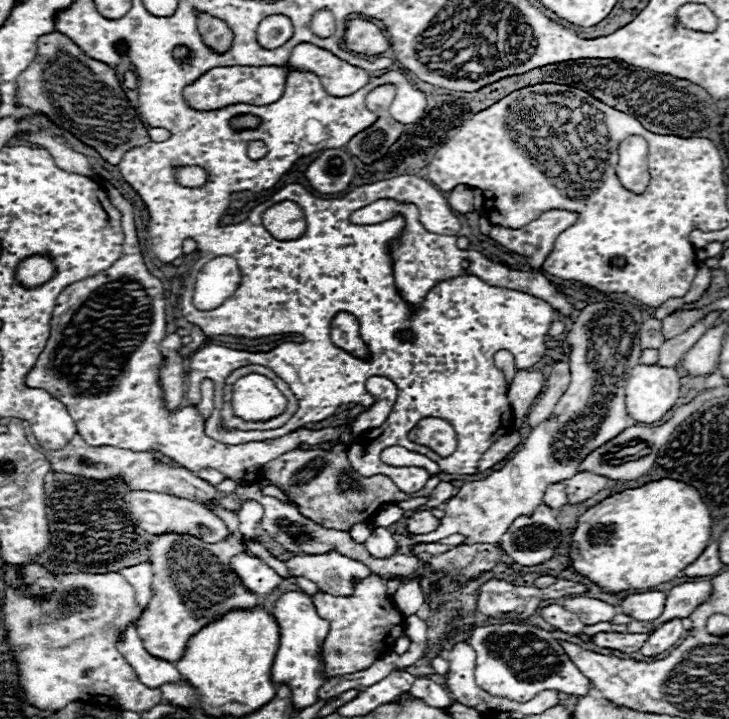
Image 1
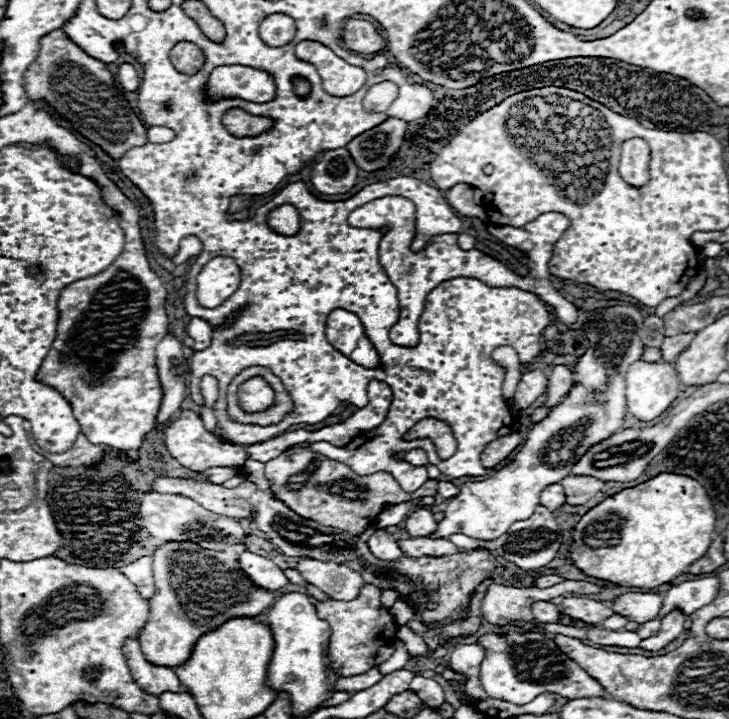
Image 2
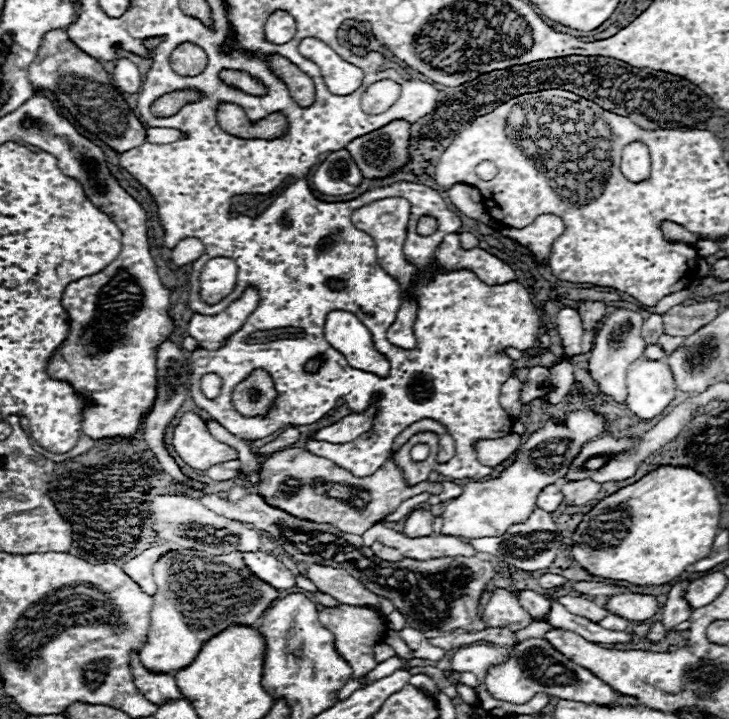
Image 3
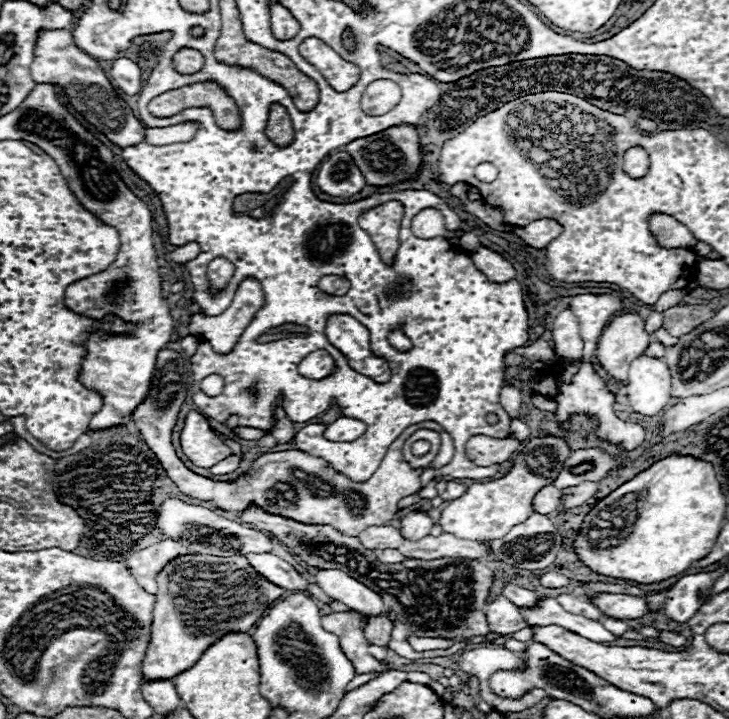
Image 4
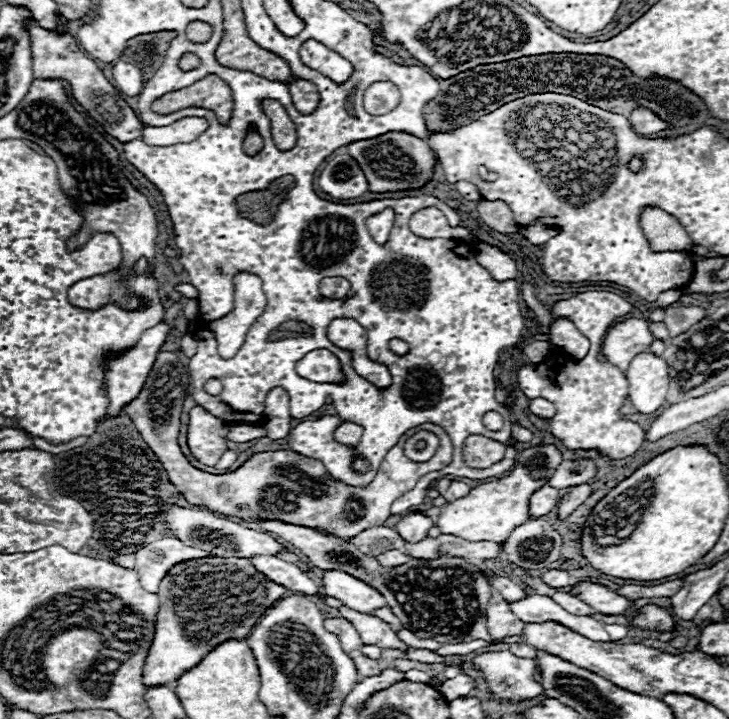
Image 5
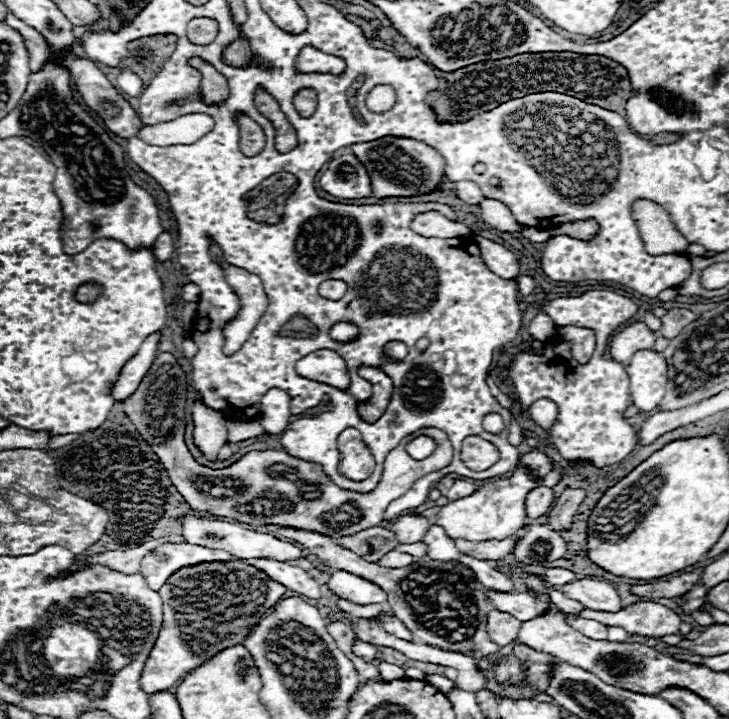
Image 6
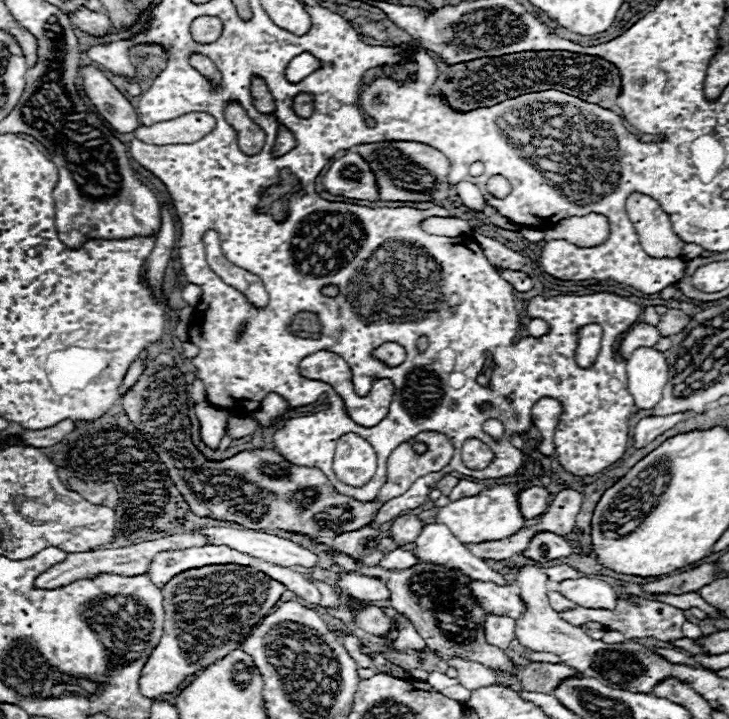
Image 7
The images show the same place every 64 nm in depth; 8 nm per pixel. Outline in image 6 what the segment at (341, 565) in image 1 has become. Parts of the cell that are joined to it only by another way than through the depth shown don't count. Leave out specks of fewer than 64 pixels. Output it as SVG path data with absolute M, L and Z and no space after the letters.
M334 570L330 580L328 580L328 590L342 598L342 600L350 600L352 604L384 604L386 602L386 594L382 592L382 588L378 588L376 584L370 584L368 580L354 576L350 572L344 570Z

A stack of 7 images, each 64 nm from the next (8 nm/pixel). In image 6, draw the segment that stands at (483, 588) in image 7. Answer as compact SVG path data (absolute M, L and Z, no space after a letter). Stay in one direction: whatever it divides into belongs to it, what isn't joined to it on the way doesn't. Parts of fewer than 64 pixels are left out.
M486 590L486 594L498 610L510 612L514 618L518 618L522 622L538 618L550 610L550 604L546 600L540 600L532 594L524 594L524 592L504 594L504 592L494 592L494 590Z

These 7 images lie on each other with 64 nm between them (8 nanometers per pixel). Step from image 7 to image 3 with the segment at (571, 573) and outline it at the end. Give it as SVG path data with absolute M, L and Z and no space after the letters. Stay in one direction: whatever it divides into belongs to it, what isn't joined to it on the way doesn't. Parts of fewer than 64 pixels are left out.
M544 574L544 576L538 578L538 582L540 582L542 588L554 588L554 586L566 584L568 580L564 576L560 576L560 574Z

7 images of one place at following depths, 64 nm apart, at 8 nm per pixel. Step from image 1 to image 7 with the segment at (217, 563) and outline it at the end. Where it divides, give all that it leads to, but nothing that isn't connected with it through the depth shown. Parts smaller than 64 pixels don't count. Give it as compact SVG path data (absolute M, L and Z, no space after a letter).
M212 564L176 574L170 584L162 588L166 614L164 634L142 668L140 692L146 698L158 698L160 694L174 692L186 676L196 674L226 656L230 650L240 648L252 626L256 626L258 620L276 606L284 592L284 584L250 566Z

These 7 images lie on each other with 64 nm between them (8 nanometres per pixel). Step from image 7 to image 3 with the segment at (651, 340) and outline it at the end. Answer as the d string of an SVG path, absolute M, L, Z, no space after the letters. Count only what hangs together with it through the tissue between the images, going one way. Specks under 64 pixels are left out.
M628 308L614 310L602 320L602 324L594 336L594 346L592 346L590 360L588 360L588 374L596 382L602 398L612 398L618 404L622 404L626 400L626 370L634 360L638 360L642 356L642 352L646 348L646 342L640 334L642 322L644 322L644 318L638 312L628 310Z

